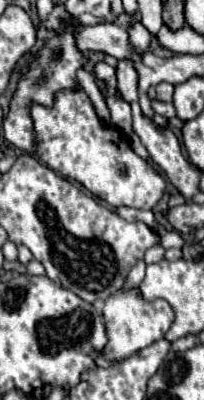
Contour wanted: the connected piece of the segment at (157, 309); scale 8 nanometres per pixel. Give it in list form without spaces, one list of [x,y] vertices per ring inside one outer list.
[[[137,287],[135,289],[121,289],[121,291],[113,293],[105,301],[103,317],[105,317],[107,337],[109,337],[109,343],[103,349],[103,355],[111,361],[123,361],[123,359],[135,355],[137,351],[149,347],[157,339],[163,339],[175,319],[173,309],[167,305],[167,301],[163,301],[163,299],[145,301]]]

